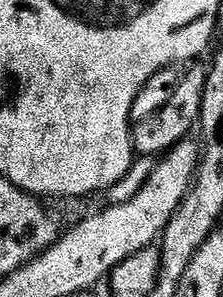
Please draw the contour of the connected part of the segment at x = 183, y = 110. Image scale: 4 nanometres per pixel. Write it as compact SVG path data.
M165 70L159 72L149 80L148 85L140 91L139 98L132 107L132 142L137 153L145 152L152 156L155 152L167 153L185 139L184 135L200 120L201 111L201 85L195 84L188 76L175 76L175 71Z

